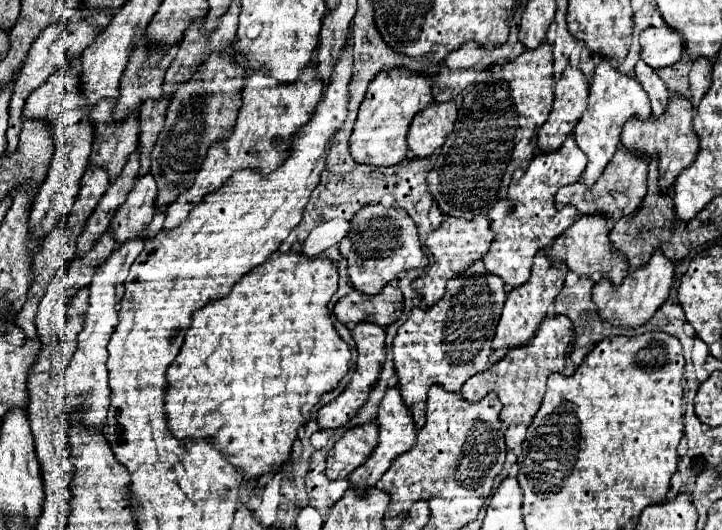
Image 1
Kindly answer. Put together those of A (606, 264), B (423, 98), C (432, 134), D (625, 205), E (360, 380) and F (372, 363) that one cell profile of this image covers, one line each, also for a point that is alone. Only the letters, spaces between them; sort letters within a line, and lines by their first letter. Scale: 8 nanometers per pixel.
A
B
C
D
E F

